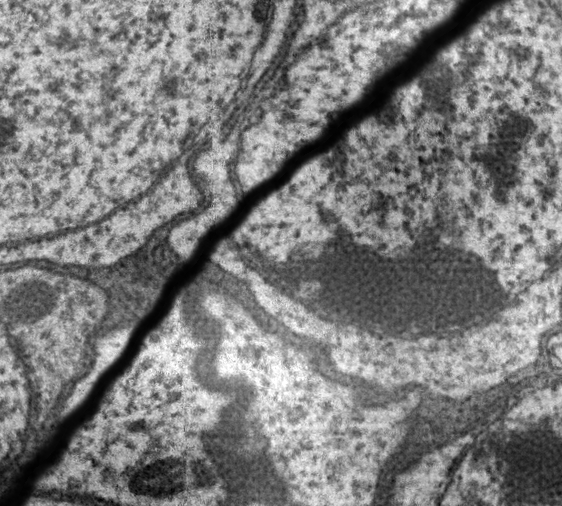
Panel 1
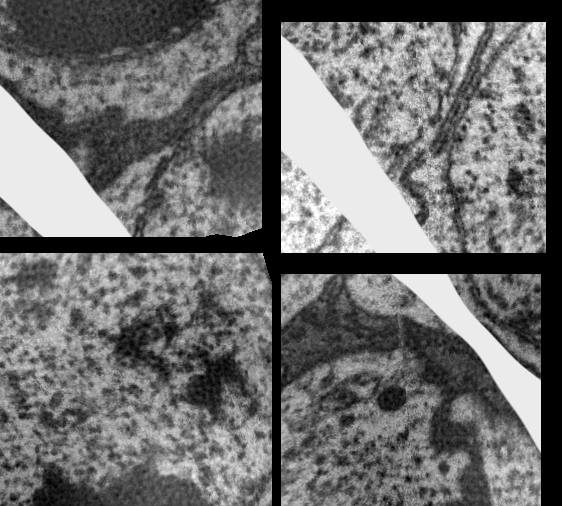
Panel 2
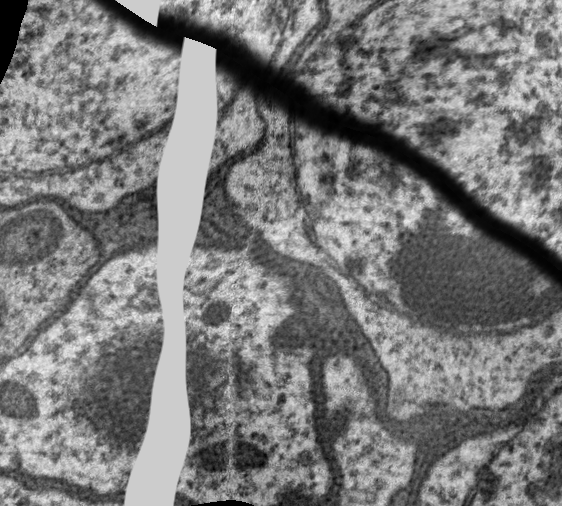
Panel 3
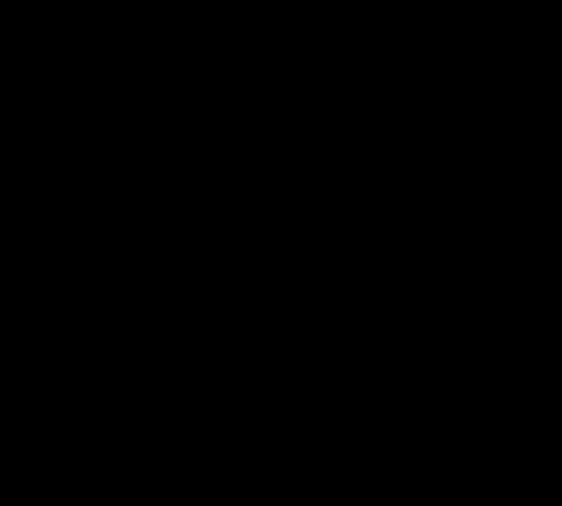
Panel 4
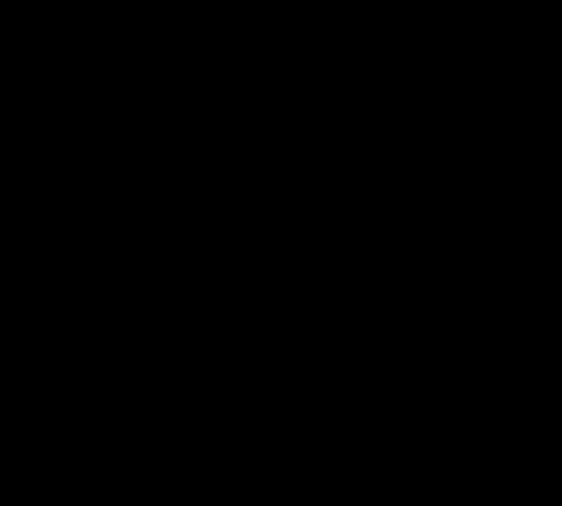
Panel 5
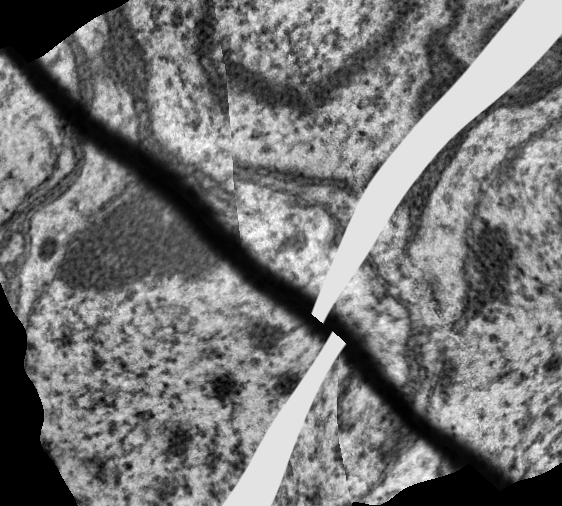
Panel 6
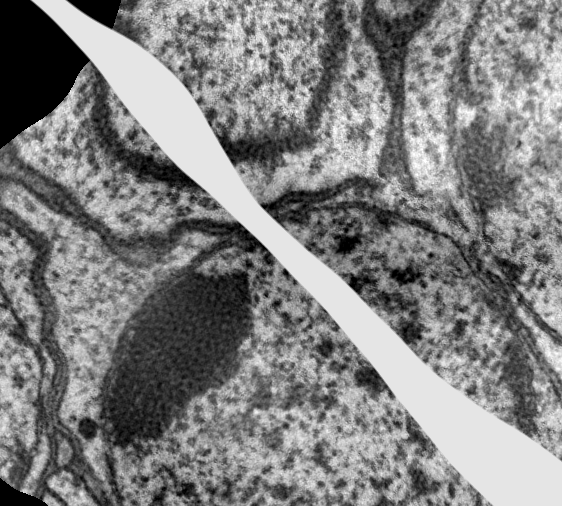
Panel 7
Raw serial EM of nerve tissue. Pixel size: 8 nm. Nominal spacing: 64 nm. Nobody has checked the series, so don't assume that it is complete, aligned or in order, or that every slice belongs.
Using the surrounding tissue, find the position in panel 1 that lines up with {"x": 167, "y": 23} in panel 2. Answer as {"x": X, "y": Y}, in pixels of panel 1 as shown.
{"x": 472, "y": 310}

